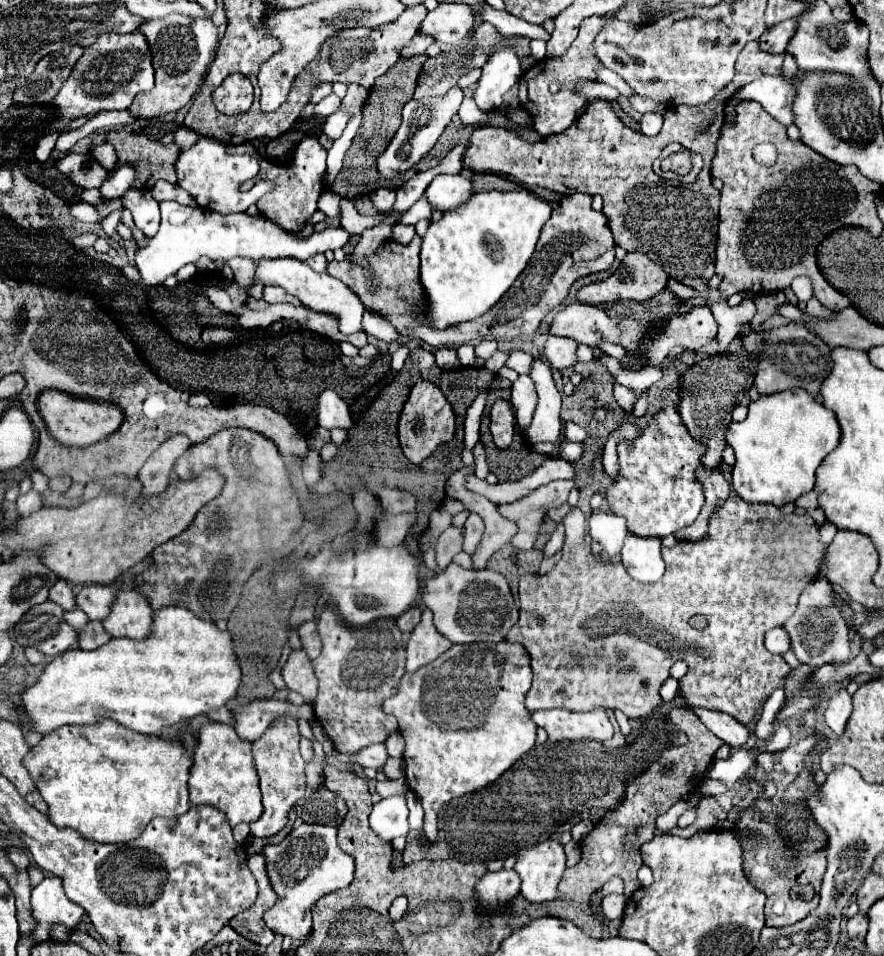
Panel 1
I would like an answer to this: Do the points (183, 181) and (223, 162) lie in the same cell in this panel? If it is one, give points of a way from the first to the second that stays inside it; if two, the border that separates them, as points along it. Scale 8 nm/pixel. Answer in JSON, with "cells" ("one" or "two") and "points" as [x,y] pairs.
{"cells":"one","points":[[202,168]]}

